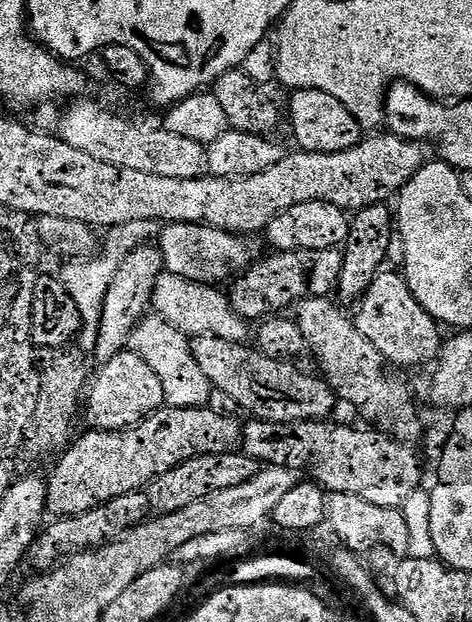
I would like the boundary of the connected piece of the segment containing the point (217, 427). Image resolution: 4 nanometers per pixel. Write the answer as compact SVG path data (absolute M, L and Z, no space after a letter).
M162 406L158 411L151 412L150 415L139 420L136 427L127 427L124 431L96 431L88 430L88 435L83 435L63 456L59 459L59 464L51 471L51 476L46 476L47 485L47 511L55 517L66 517L68 515L80 515L86 511L92 511L94 507L99 507L102 503L113 501L117 497L125 497L125 493L133 493L134 491L143 491L148 483L152 483L161 473L169 473L169 469L173 469L177 465L181 465L185 461L189 461L193 457L201 457L202 455L220 455L226 451L234 452L241 443L241 423L235 420L231 415L222 415L219 411L214 411L214 406L206 407L190 407L189 409L181 409L180 407Z

